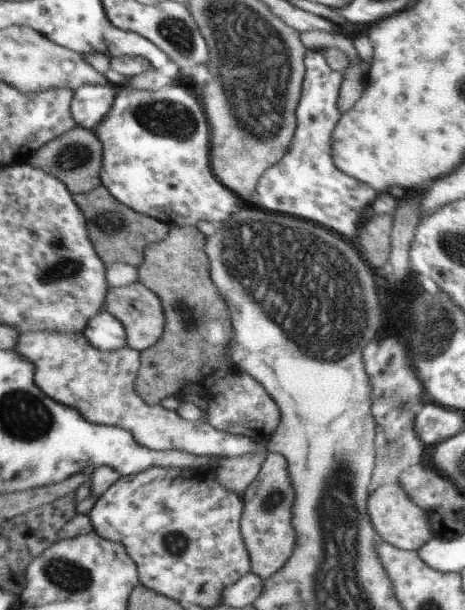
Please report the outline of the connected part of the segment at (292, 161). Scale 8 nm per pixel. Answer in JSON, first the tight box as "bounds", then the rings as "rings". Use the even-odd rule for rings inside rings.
{"bounds":[256,48,375,239],"rings":[[[318,48],[307,51],[305,54],[306,73],[303,77],[303,87],[301,88],[302,96],[296,109],[296,130],[290,143],[288,152],[283,159],[270,167],[261,177],[258,185],[258,194],[256,195],[257,203],[270,212],[279,212],[287,215],[294,215],[296,218],[303,218],[307,221],[313,221],[323,227],[331,227],[331,231],[339,231],[339,235],[347,235],[347,239],[357,237],[359,231],[359,219],[361,211],[369,207],[375,201],[375,189],[368,183],[361,183],[359,179],[350,176],[337,166],[333,155],[333,135],[335,129],[341,122],[343,116],[337,106],[339,97],[339,87],[341,85],[344,71],[333,69],[329,60],[326,59],[325,53]]]}

